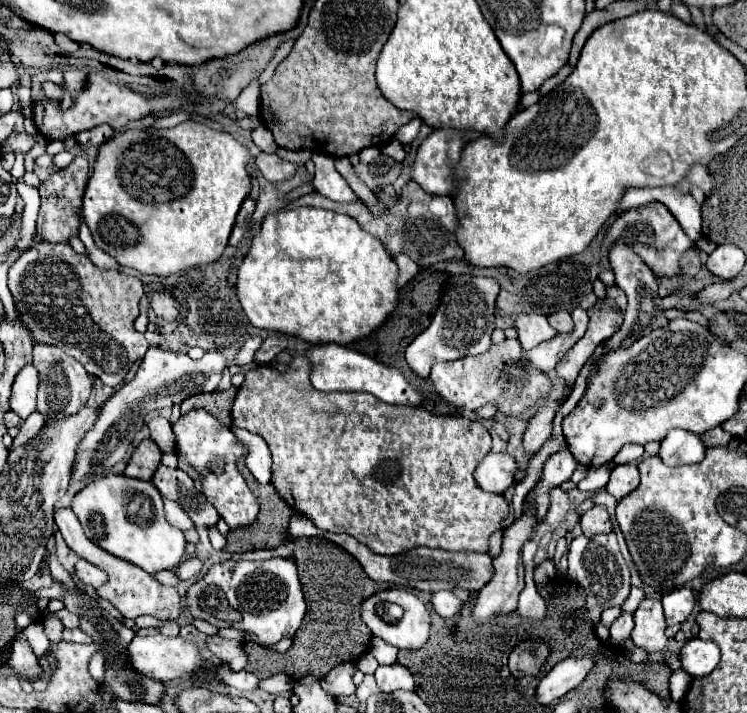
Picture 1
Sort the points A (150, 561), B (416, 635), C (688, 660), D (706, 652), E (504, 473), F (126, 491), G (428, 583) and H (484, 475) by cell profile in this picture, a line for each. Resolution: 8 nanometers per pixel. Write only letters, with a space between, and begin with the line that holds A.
A F
B
C D
E H
G

